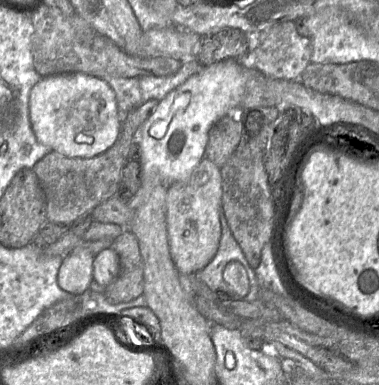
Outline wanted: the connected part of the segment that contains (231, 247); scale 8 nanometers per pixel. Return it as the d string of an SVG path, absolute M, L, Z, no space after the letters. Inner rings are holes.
M223 205L220 221L222 232L217 253L206 267L195 275L211 291L225 293L231 300L255 301L259 298L260 282L255 274L255 269L249 265L241 247L232 234L223 212Z

